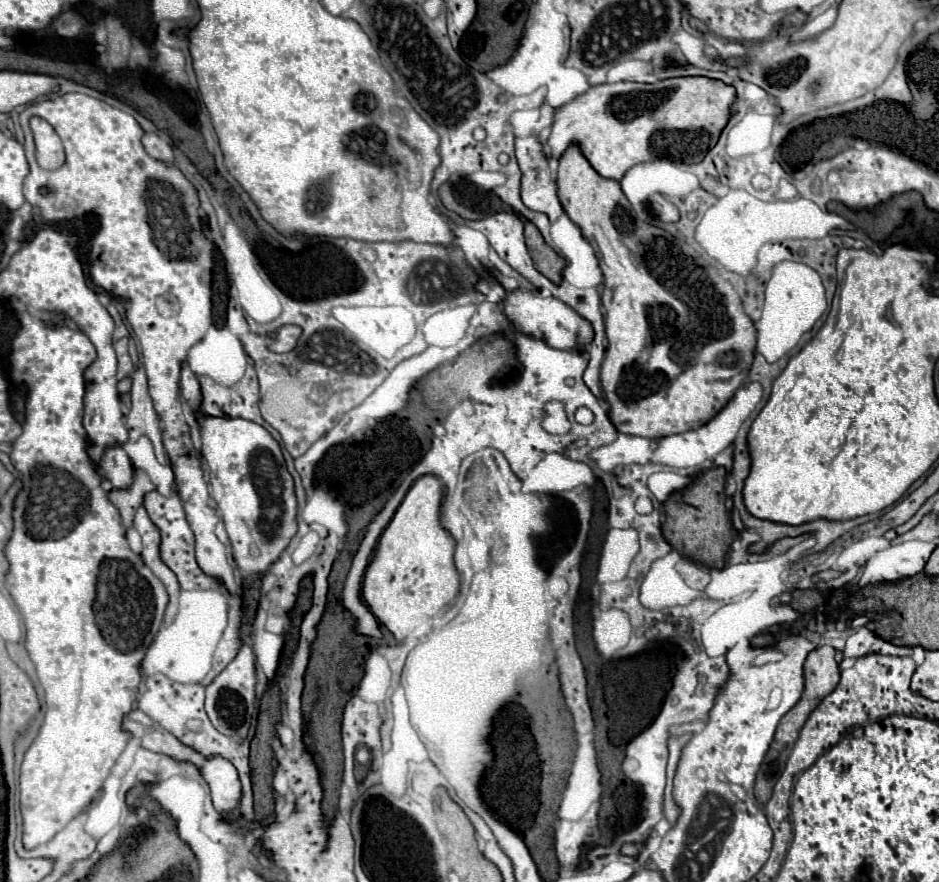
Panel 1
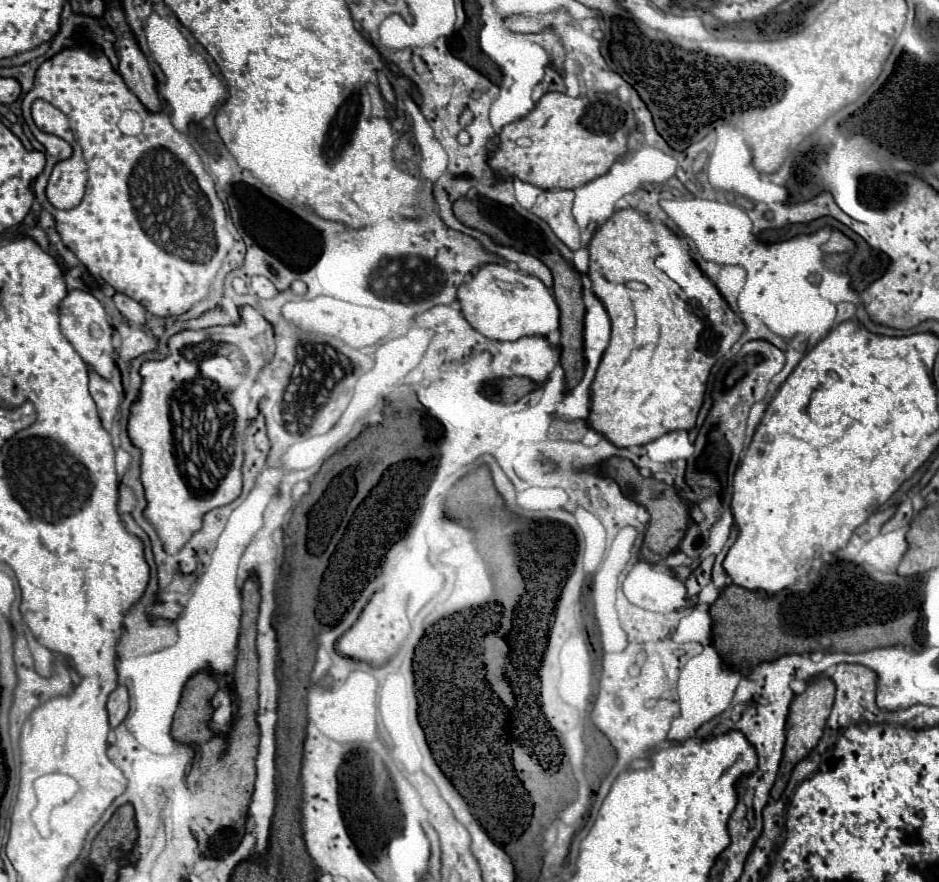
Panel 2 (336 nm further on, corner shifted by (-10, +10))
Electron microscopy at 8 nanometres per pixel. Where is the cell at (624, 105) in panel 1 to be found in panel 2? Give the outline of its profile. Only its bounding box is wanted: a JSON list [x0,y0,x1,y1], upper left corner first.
[491,93,637,189]

